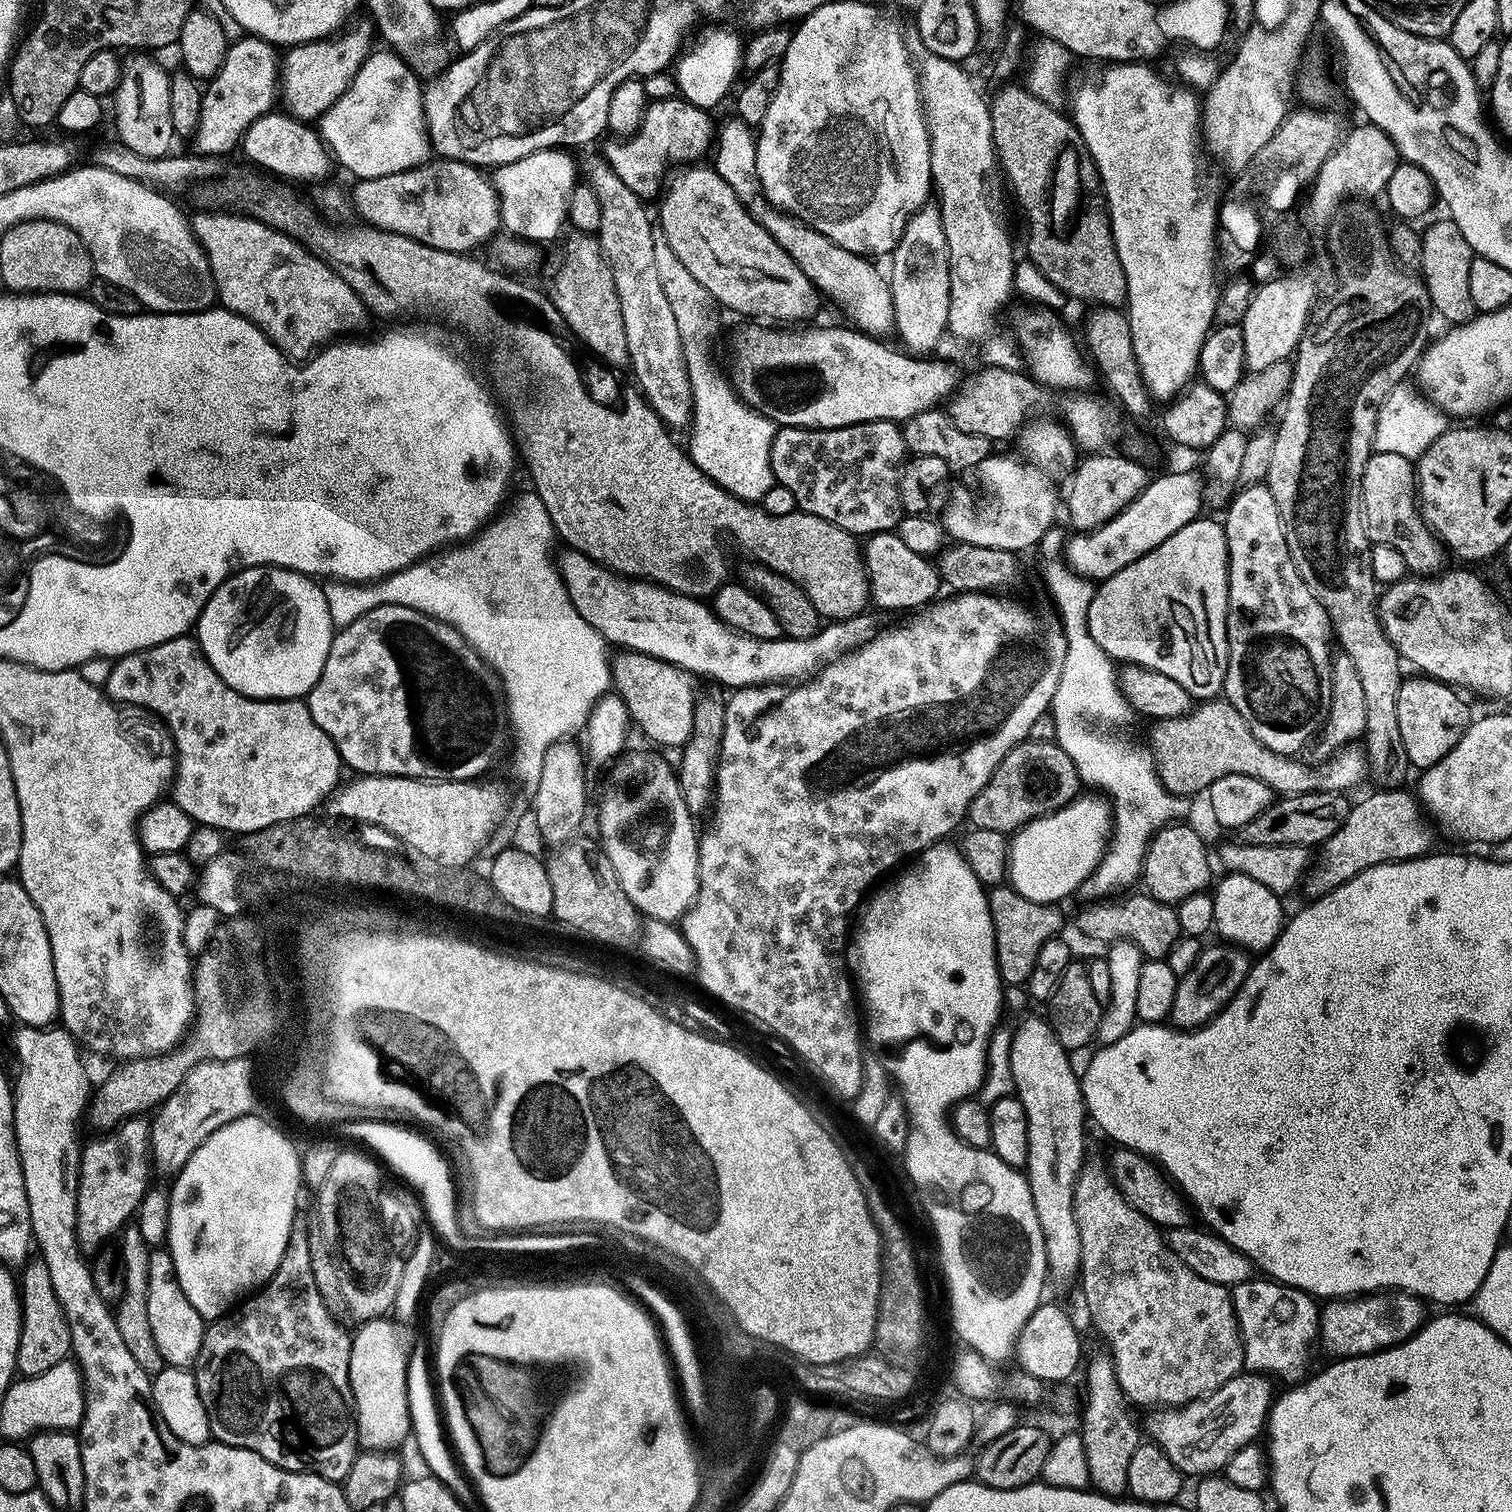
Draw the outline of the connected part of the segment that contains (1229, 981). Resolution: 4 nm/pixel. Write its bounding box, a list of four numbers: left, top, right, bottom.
[1170,942,1250,1030]

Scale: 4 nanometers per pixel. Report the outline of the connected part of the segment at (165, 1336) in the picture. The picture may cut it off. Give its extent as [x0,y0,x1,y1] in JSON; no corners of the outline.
[146,1246,206,1369]

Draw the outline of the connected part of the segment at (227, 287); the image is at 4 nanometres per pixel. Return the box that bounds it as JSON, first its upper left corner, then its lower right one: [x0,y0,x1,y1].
[191,212,370,362]

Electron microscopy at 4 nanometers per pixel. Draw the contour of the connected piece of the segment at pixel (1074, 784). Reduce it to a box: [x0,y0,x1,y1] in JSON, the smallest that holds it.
[967,740,1082,834]

